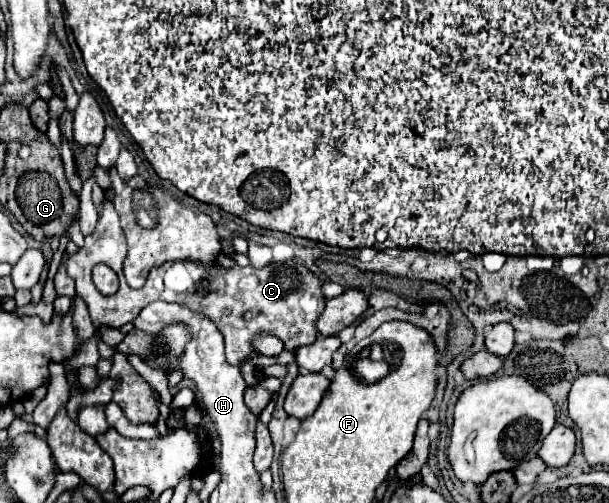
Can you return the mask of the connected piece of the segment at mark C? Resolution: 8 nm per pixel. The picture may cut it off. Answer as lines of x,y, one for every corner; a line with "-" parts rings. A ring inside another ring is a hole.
104,200
102,206
98,206
96,230
84,238
84,246
80,248
80,252
70,256
66,264
68,276
76,280
76,294
84,298
90,310
90,318
98,328
120,328
132,322
138,316
138,312
150,302
164,300
190,306
190,310
198,310
198,314
208,316
226,340
226,360
236,368
242,368
242,364
252,354
256,354
256,350
252,350
252,340
254,334
260,332
278,336
286,344
286,350
294,350
298,346
308,346
316,342
318,330
314,330
314,322
318,320
318,314
322,314
326,298
322,294
322,282
318,274
308,270
304,264
272,262
264,268
240,268
238,264
234,264
232,268
224,268
218,262
214,262
210,268
206,268
202,262
178,260
152,268
146,284
134,290
124,280
124,258
125,234
118,224
118,214
112,202
-
98,262
110,266
118,274
120,288
114,296
102,296
90,278
90,272

